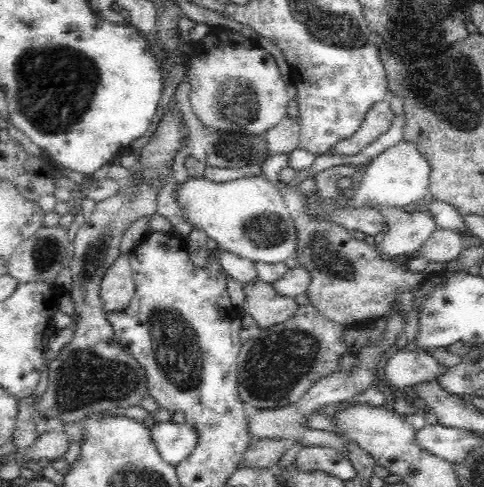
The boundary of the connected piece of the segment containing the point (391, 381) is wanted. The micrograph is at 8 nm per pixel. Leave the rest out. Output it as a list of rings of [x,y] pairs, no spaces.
[[[394,351],[390,355],[381,366],[381,378],[394,391],[399,388],[404,390],[420,382],[437,380],[449,369],[427,353]]]

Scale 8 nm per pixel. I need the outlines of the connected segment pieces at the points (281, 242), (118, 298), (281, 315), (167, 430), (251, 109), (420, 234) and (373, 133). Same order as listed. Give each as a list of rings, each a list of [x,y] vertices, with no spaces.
[[[262,174],[222,183],[189,177],[183,184],[174,186],[172,196],[179,204],[180,214],[193,227],[214,238],[226,255],[232,253],[254,262],[278,264],[296,254],[295,222],[278,187]]]
[[[121,254],[105,271],[100,284],[100,299],[107,313],[124,311],[135,294],[129,255]]]
[[[258,280],[252,285],[244,285],[243,290],[245,293],[245,312],[252,315],[252,318],[258,323],[258,327],[261,329],[267,329],[270,326],[287,322],[299,310],[299,305],[296,304],[295,298],[280,295],[269,283]]]
[[[172,421],[156,423],[153,428],[149,428],[149,433],[164,462],[174,467],[192,452],[197,443],[197,432],[192,427],[186,424],[176,424]]]
[[[221,28],[207,34],[202,40],[202,52],[190,58],[187,71],[189,101],[197,120],[206,130],[216,130],[221,136],[262,136],[287,117],[290,98],[278,63],[272,53],[258,48],[258,44],[254,46],[252,41],[228,28]]]
[[[376,205],[375,209],[385,218],[388,231],[382,243],[375,245],[381,260],[407,259],[416,255],[421,244],[439,228],[430,213],[424,209],[408,213],[398,207]]]
[[[388,98],[376,102],[364,114],[363,124],[359,126],[359,129],[346,141],[340,141],[332,146],[328,153],[350,156],[360,152],[390,128],[394,117]]]

